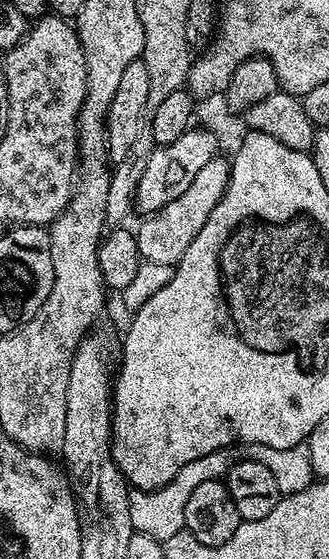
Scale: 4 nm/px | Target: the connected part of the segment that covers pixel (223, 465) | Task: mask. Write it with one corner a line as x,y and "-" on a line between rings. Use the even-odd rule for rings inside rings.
225,450
204,453
204,457
196,457
196,461
188,461
164,485
155,491
131,490
130,493
130,516
135,532
140,535
147,535
159,541
165,541
168,537
176,537
176,533
184,530
184,508
188,506
188,497
192,497
196,485
204,485
204,481
222,479
232,466
232,459
229,459

